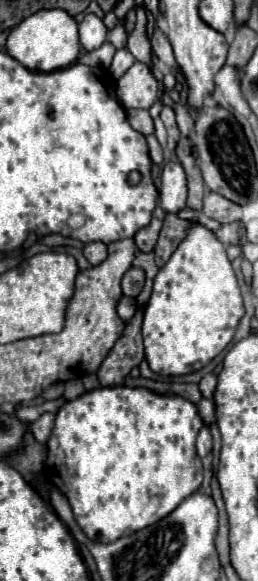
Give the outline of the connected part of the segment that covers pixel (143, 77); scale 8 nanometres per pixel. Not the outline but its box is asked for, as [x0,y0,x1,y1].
[116,63,158,109]

